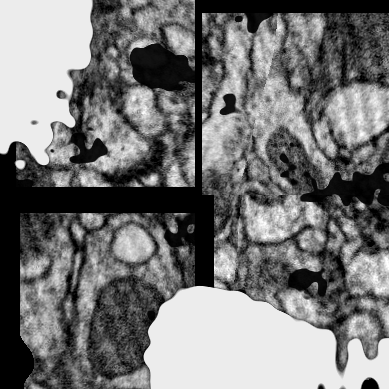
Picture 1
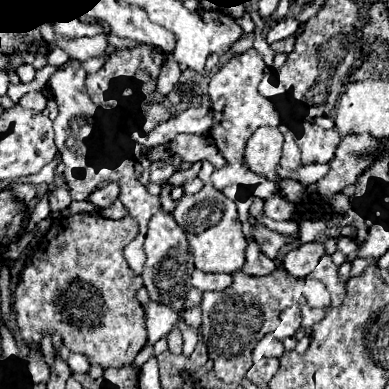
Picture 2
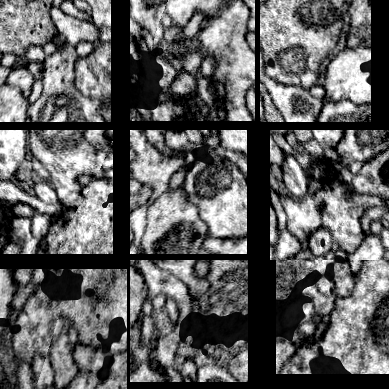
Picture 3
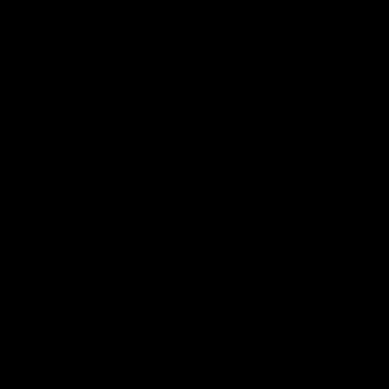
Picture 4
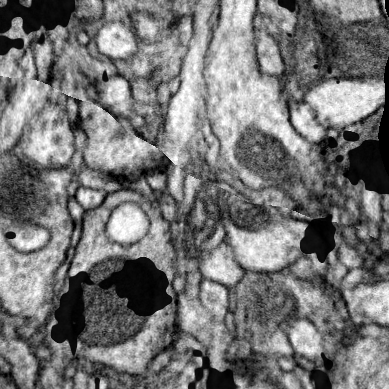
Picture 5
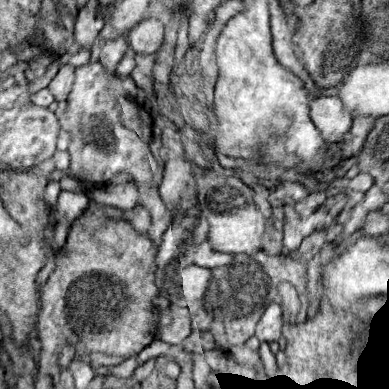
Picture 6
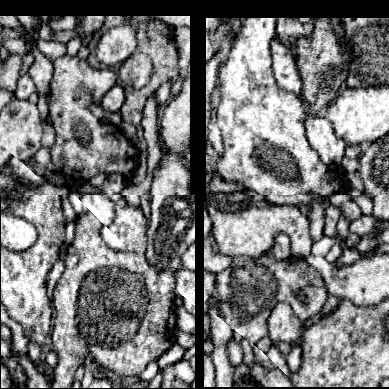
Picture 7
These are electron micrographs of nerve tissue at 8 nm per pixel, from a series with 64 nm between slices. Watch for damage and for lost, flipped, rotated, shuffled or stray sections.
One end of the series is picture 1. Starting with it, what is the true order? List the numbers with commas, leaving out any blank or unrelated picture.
1, 5, 7, 6, 2, 3

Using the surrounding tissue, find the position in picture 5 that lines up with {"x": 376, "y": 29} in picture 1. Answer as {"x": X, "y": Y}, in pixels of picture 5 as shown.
{"x": 350, "y": 42}

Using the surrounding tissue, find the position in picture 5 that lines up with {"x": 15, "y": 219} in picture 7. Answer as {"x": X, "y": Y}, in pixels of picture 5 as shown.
{"x": 24, "y": 222}

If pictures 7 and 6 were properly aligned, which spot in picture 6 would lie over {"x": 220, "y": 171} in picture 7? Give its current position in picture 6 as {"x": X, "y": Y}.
{"x": 218, "y": 155}

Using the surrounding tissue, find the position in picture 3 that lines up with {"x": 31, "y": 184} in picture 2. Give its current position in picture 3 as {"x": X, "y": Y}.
{"x": 8, "y": 179}

